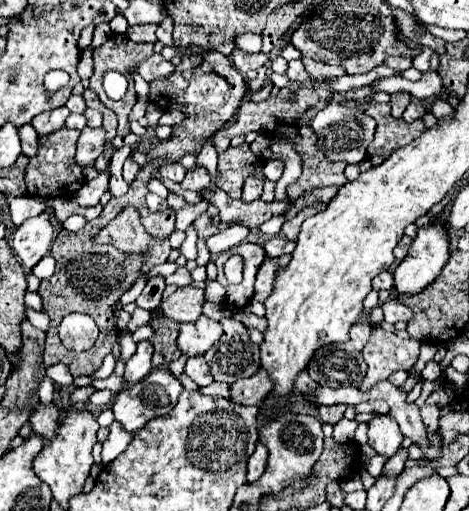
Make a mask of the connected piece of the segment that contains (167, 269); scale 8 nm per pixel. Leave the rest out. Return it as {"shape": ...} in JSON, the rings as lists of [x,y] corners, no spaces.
{"shape":[[[166,262],[164,264],[156,265],[150,270],[149,278],[151,279],[159,274],[167,277],[175,272],[178,269],[178,265],[175,262]]]}

